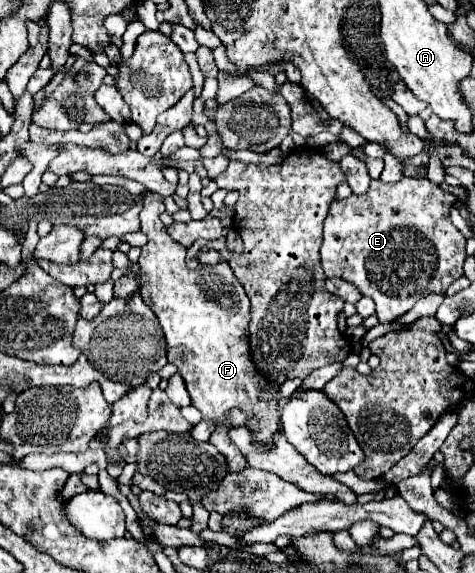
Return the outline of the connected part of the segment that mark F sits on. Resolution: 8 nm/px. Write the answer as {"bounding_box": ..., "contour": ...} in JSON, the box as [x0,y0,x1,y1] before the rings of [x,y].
{"bounding_box":[138,193,282,473],"contour":[[[148,193],[142,195],[142,199],[144,207],[140,213],[140,231],[148,237],[148,243],[142,247],[142,255],[138,259],[142,299],[156,313],[162,325],[168,345],[168,361],[174,363],[178,373],[184,377],[192,405],[202,413],[202,419],[216,425],[210,435],[210,443],[226,457],[228,473],[240,473],[248,467],[248,463],[238,447],[230,443],[228,431],[234,425],[226,421],[226,413],[238,407],[250,415],[246,427],[254,433],[260,449],[272,447],[272,437],[282,431],[280,415],[276,411],[280,387],[256,371],[252,361],[248,343],[248,297],[224,259],[220,261],[220,269],[200,267],[198,271],[190,271],[184,263],[186,249],[170,239],[160,221],[160,213],[166,209],[162,197]]]}

